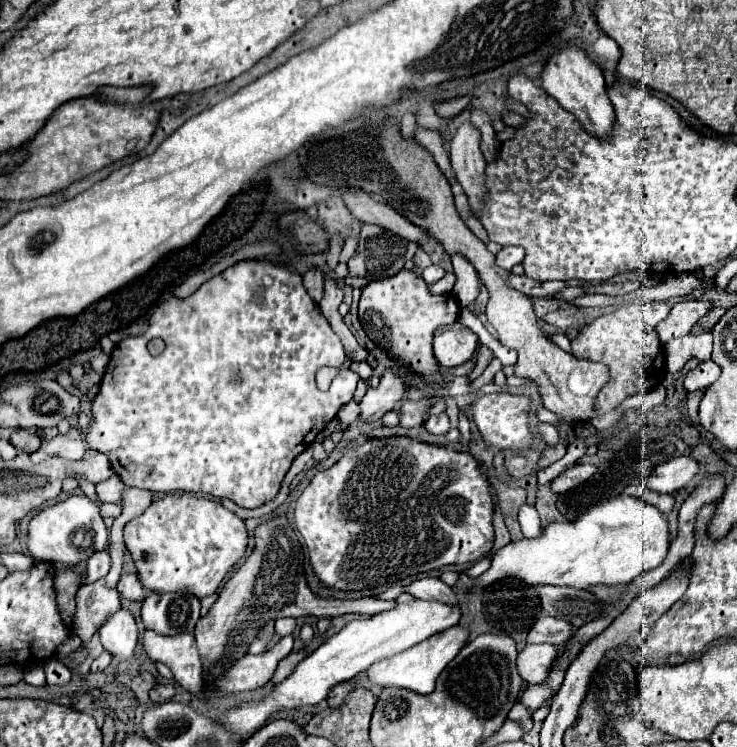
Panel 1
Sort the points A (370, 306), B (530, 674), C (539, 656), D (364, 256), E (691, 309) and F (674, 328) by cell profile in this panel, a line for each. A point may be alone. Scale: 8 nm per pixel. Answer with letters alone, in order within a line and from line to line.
A
B C
D
E F

